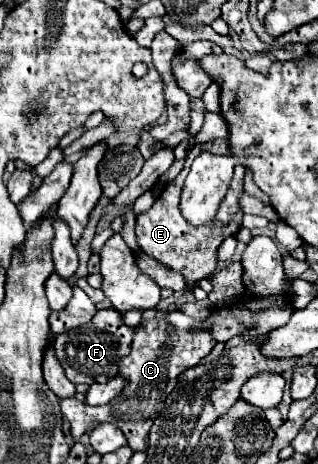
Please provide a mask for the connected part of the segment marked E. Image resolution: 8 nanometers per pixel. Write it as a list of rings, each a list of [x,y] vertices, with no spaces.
[[[196,144],[187,152],[185,158],[185,168],[181,170],[181,174],[177,174],[177,178],[173,182],[167,182],[159,196],[155,198],[153,206],[145,212],[137,216],[137,228],[135,228],[135,236],[137,236],[137,244],[139,248],[155,258],[157,262],[161,262],[165,268],[175,270],[179,274],[183,274],[185,282],[187,282],[187,290],[191,290],[195,286],[195,282],[199,282],[201,278],[209,278],[215,268],[217,268],[217,248],[227,236],[237,234],[237,230],[241,228],[241,220],[243,220],[243,208],[239,204],[241,194],[243,192],[243,179],[245,178],[245,168],[241,164],[235,166],[235,174],[231,180],[231,188],[228,189],[227,196],[219,208],[219,216],[215,218],[215,222],[211,226],[203,226],[203,228],[193,228],[191,224],[185,222],[185,218],[179,212],[179,196],[181,196],[181,186],[183,180],[189,172],[193,160],[200,154],[203,147]]]

